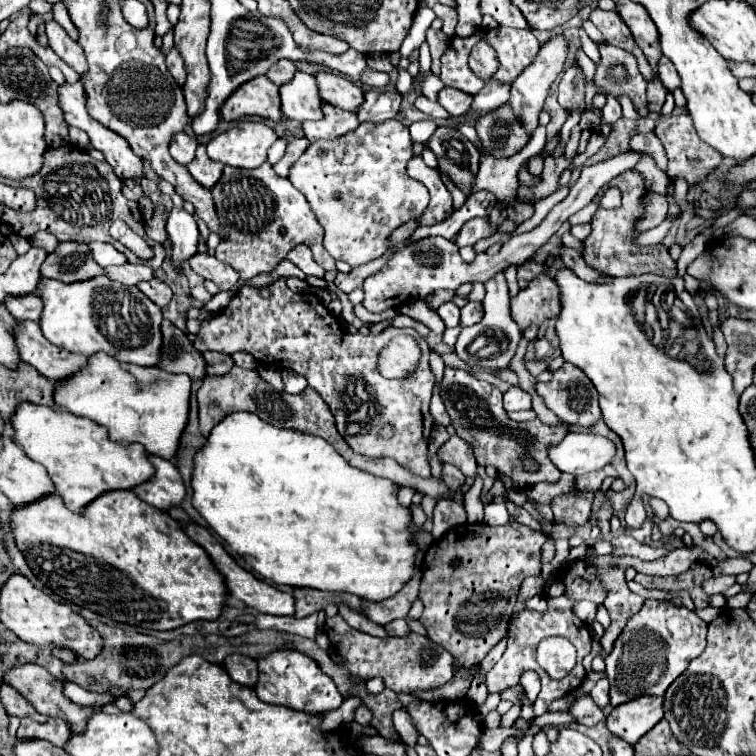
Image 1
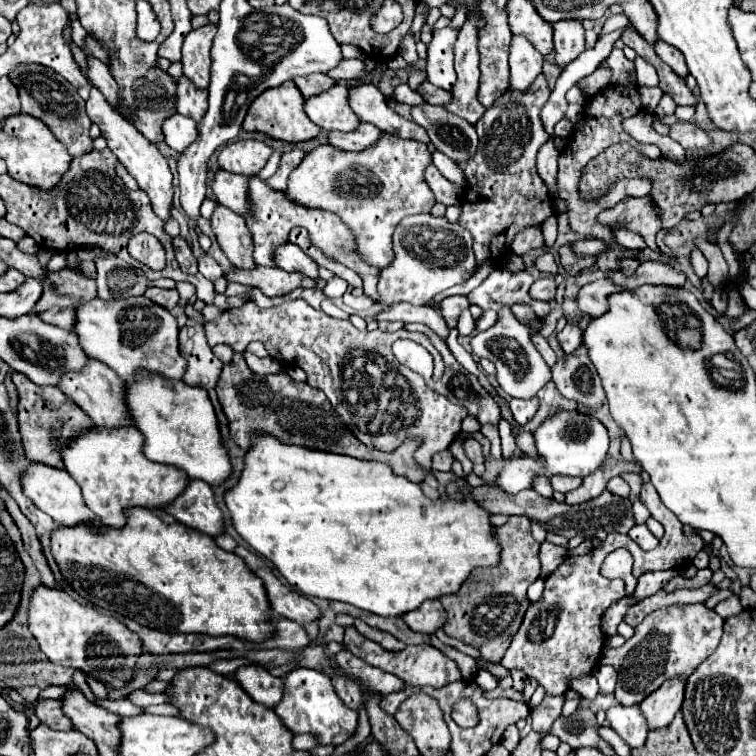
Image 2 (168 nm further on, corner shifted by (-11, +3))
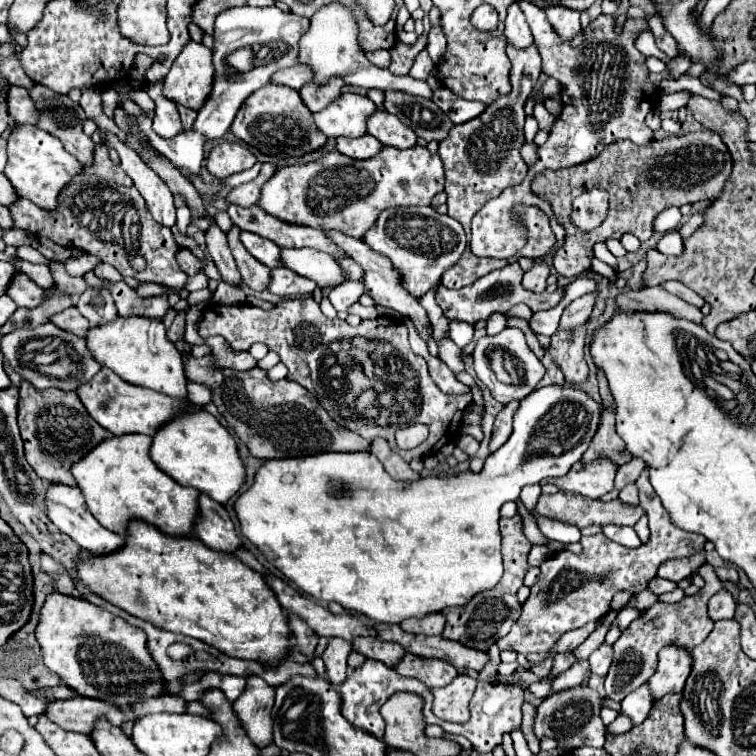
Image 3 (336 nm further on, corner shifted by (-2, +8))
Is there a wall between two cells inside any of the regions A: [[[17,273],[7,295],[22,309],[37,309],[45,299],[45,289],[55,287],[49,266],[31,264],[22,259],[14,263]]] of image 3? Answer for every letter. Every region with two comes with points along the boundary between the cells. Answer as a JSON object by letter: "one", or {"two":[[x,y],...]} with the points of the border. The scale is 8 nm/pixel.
{"A":{"two":[[17,271],[25,273],[44,289]]}}

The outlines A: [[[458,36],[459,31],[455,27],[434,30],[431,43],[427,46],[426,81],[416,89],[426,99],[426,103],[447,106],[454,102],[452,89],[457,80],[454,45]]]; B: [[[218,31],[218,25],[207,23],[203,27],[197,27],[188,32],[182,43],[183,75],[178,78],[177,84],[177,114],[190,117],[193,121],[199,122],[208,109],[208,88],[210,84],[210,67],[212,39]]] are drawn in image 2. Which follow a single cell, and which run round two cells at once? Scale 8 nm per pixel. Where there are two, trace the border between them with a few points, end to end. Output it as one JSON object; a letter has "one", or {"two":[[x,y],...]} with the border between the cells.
{"A":{"two":[[426,81],[439,86],[451,90]]},"B":{"two":[[183,74],[197,86],[207,90]]}}

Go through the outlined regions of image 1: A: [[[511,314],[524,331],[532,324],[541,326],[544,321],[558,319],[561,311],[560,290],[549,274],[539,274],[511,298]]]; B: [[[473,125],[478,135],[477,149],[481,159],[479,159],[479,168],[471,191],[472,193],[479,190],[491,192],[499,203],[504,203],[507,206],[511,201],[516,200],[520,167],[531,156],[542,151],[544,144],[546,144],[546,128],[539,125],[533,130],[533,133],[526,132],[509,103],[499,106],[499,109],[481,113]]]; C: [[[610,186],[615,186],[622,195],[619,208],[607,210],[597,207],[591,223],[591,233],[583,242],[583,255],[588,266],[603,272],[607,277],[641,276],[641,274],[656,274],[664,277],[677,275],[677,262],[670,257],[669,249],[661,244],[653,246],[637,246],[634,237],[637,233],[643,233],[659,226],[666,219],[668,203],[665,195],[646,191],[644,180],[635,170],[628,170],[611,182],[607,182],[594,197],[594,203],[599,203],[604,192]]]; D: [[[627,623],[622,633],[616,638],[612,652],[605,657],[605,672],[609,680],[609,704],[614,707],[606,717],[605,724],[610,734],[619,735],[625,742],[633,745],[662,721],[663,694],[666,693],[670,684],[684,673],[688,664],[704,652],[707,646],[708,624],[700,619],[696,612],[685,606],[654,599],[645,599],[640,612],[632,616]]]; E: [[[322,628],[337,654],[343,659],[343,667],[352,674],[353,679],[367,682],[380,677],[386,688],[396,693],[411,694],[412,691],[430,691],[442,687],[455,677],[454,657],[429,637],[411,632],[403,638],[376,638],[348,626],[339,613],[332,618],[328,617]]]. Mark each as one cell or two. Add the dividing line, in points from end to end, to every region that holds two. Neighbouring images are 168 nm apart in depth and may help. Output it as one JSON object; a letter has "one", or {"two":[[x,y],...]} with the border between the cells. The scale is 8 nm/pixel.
{"A":"one","B":{"two":[[533,133],[523,147],[514,155],[501,158],[493,155],[481,157]]},"C":{"two":[[647,191],[641,200],[642,213],[634,228],[637,232]]},"D":{"two":[[662,697],[660,695],[640,695],[614,707]]},"E":"one"}

